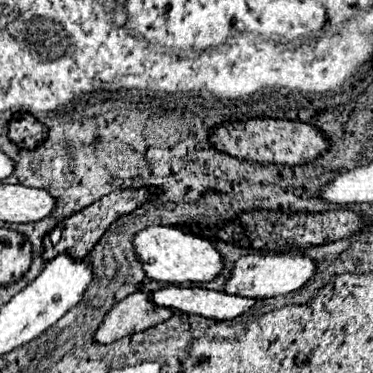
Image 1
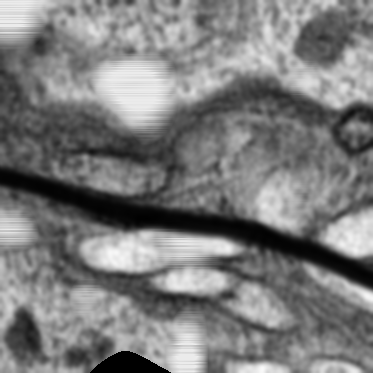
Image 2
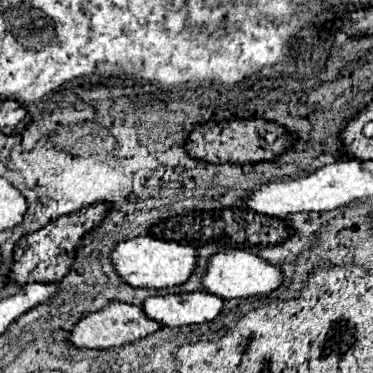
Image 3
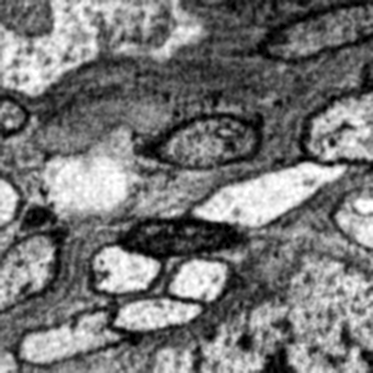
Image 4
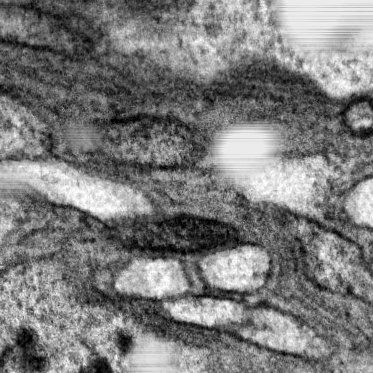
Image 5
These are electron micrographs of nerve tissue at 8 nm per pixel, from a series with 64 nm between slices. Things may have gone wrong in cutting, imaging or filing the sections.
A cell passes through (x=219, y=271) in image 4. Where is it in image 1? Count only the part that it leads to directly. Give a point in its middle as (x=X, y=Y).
(x=253, y=277)

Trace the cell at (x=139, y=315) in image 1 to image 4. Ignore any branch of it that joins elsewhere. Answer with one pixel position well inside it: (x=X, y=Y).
(x=88, y=332)

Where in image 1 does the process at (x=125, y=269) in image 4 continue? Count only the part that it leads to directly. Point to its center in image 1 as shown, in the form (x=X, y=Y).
(x=175, y=256)

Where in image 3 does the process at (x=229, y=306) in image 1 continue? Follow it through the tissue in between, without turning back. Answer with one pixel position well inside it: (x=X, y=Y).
(x=172, y=310)

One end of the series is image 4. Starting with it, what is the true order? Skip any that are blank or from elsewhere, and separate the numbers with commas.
4, 5, 3, 2, 1

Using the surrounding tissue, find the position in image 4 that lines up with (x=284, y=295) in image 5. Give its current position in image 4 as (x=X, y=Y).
(x=88, y=295)

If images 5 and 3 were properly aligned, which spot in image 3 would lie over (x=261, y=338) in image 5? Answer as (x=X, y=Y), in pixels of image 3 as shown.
(x=120, y=335)

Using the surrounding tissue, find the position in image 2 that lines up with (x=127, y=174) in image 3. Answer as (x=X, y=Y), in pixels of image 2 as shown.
(x=237, y=190)

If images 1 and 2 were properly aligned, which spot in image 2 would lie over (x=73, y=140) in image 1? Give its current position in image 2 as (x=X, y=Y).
(x=302, y=145)

